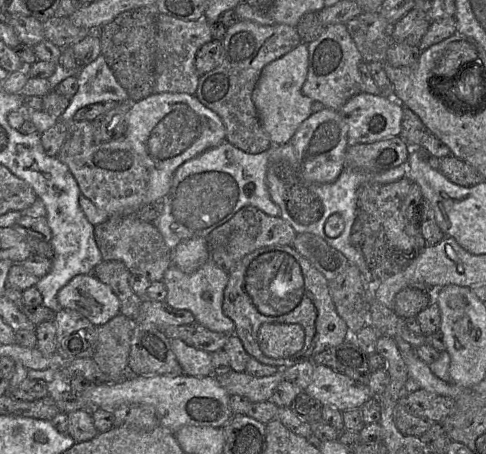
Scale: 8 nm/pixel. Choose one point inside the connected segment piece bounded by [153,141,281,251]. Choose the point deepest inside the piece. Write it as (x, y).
(207, 191)

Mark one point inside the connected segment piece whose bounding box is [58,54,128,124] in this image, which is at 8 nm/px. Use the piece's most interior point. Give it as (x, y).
(96, 82)

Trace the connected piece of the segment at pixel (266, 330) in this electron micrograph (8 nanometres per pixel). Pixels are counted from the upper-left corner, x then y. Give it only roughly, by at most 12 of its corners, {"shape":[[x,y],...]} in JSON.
{"shape":[[264,323],[258,345],[269,358],[292,358],[304,345],[294,323]]}

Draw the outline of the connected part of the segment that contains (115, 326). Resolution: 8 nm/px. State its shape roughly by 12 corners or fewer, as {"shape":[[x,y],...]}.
{"shape":[[118,314],[96,327],[92,358],[109,382],[132,376],[133,320]]}

